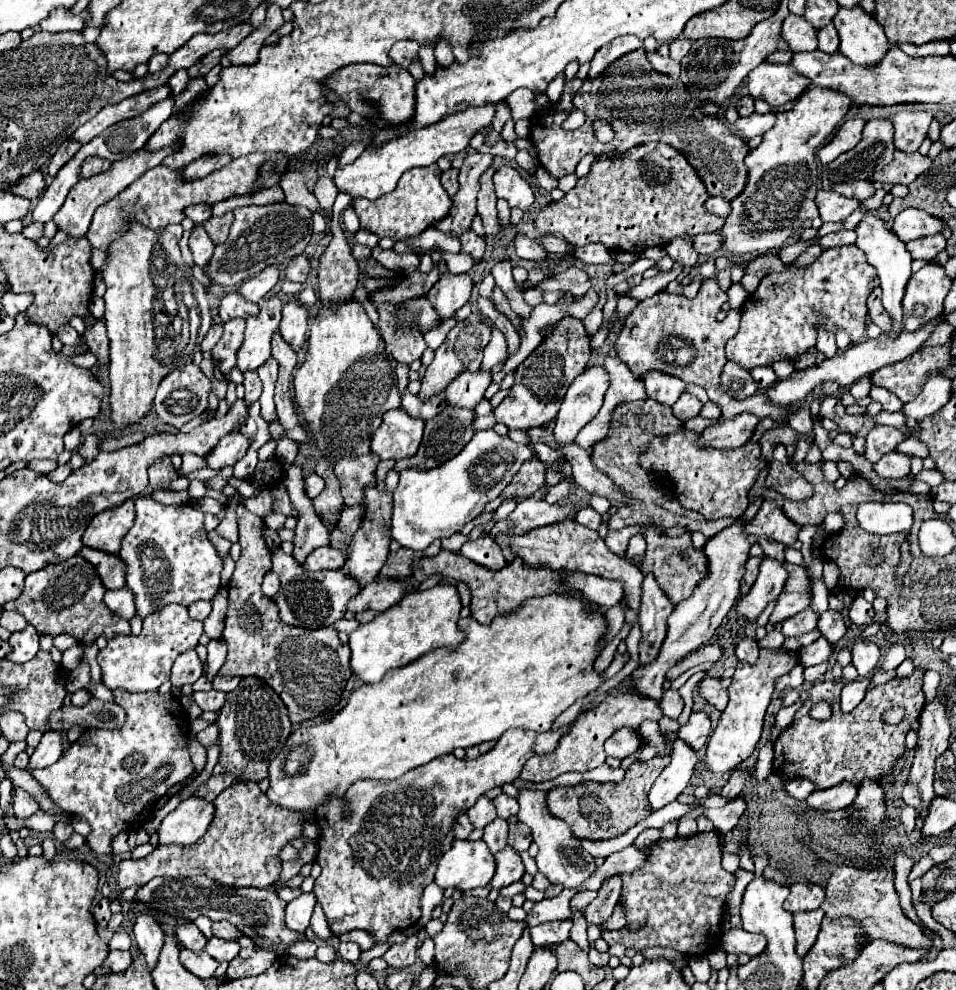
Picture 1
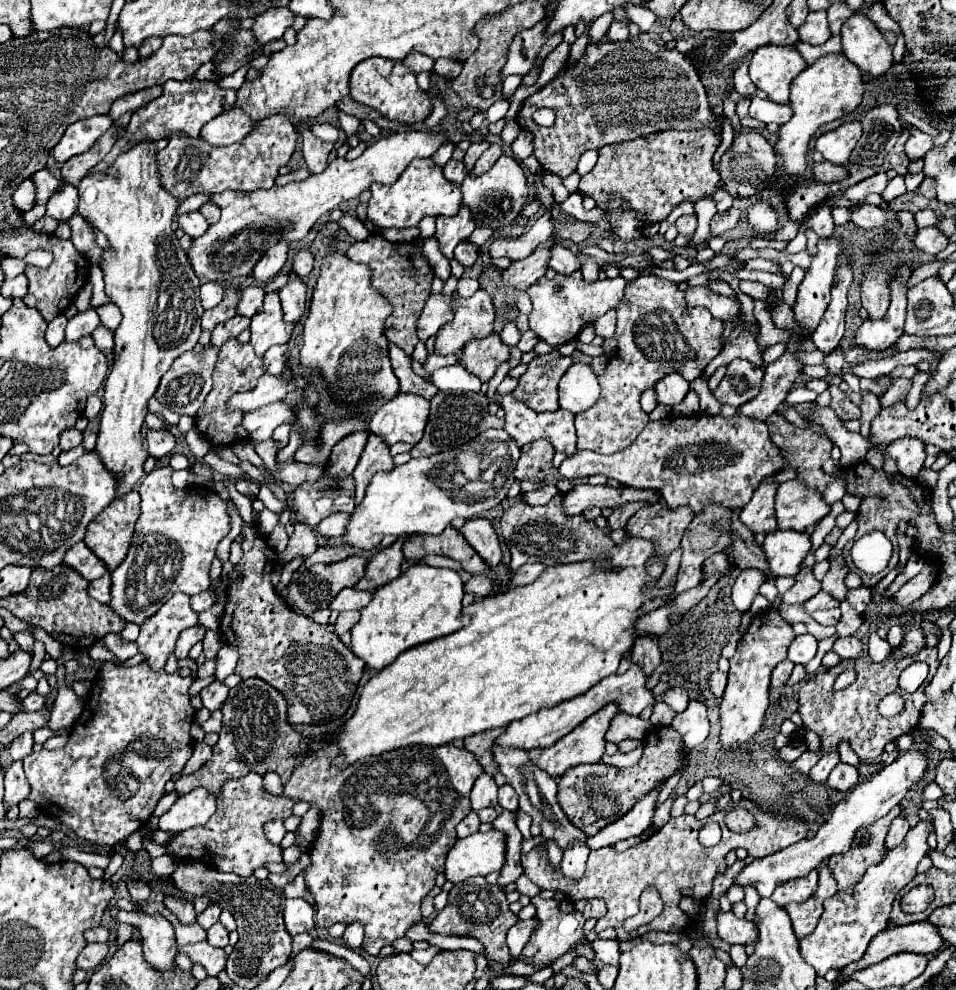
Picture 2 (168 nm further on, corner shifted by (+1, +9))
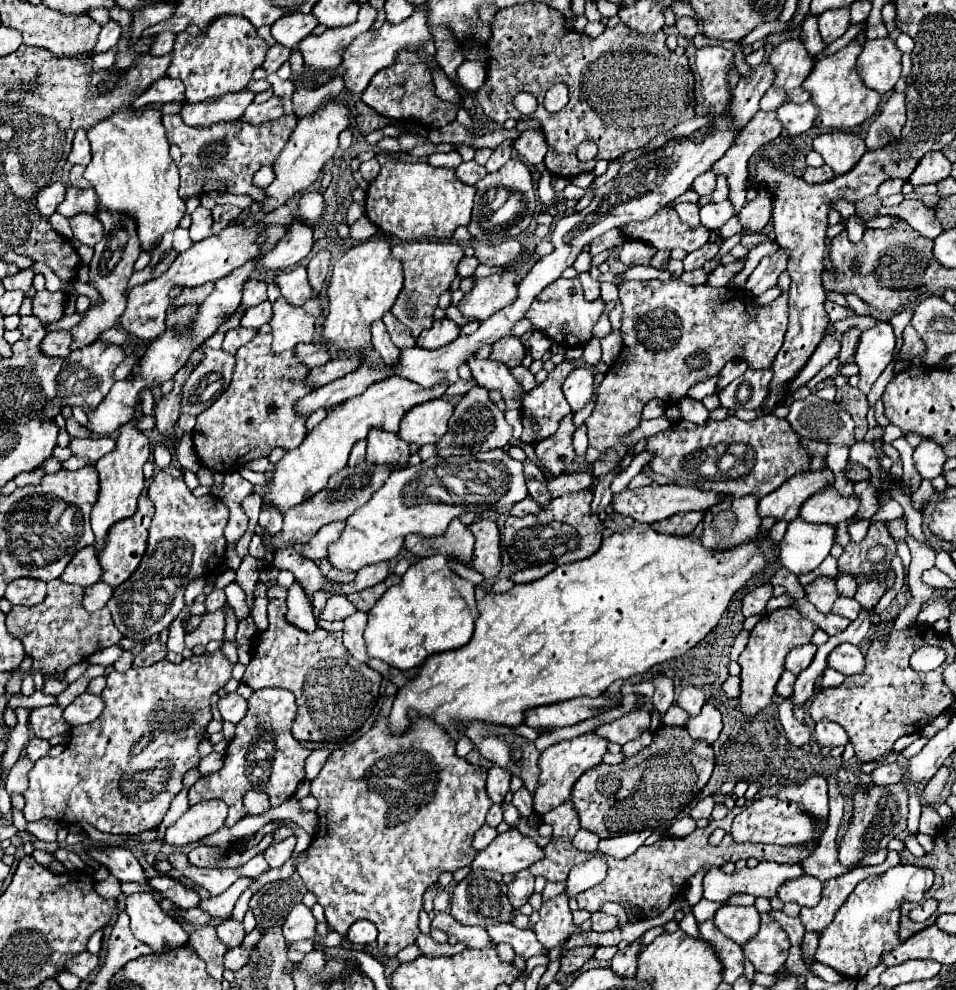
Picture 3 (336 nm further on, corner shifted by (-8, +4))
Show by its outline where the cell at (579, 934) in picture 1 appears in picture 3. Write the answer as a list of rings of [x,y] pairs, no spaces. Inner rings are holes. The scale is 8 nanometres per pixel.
[[[580,828],[578,834],[574,836],[572,844],[574,844],[574,848],[578,848],[578,850],[582,850],[582,852],[596,852],[596,850],[598,850],[598,840],[600,840],[600,838],[598,838],[596,834]]]

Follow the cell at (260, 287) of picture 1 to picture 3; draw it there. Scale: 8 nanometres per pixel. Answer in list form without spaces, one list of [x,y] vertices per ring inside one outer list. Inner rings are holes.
[[[292,226],[290,234],[286,234],[286,238],[282,238],[282,242],[260,260],[260,264],[266,272],[294,268],[310,252],[312,242],[310,226]]]

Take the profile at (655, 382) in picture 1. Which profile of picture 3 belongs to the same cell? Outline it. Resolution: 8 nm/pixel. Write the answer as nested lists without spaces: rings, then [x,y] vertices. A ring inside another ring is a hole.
[[[684,396],[682,400],[678,400],[678,410],[682,412],[682,418],[694,424],[702,424],[708,420],[708,410],[702,406],[700,400],[694,400],[690,396]]]

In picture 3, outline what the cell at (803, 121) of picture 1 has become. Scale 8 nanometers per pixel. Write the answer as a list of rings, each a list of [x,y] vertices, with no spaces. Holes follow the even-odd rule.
[[[850,42],[842,50],[838,50],[832,56],[820,58],[810,76],[804,80],[802,88],[810,92],[812,104],[818,108],[818,116],[814,120],[814,126],[820,128],[854,128],[860,126],[866,118],[870,118],[880,102],[880,94],[876,90],[870,90],[862,78],[856,72],[856,58],[862,52],[862,44]]]

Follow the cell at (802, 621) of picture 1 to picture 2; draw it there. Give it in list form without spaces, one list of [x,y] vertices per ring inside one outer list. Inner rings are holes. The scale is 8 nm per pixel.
[[[819,591],[813,599],[809,599],[803,607],[805,607],[805,611],[807,613],[813,613],[813,611],[817,611],[817,609],[835,609],[835,607],[839,607],[841,605],[841,601],[837,601],[833,595],[829,595],[829,593],[825,593],[825,591]]]

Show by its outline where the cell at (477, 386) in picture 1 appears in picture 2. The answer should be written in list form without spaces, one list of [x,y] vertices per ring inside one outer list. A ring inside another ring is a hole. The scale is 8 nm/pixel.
[[[497,333],[483,339],[473,339],[463,349],[461,365],[475,373],[481,381],[489,381],[501,363],[509,361],[509,347],[503,345]]]

